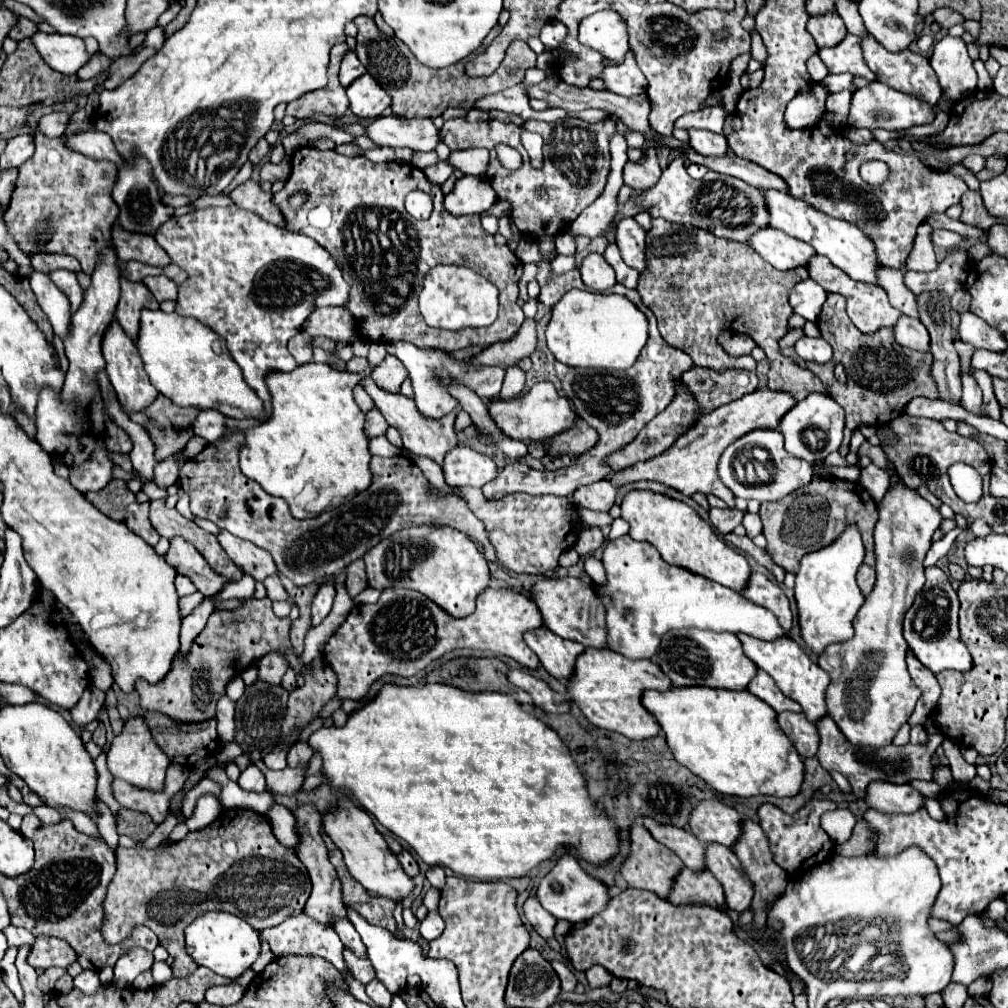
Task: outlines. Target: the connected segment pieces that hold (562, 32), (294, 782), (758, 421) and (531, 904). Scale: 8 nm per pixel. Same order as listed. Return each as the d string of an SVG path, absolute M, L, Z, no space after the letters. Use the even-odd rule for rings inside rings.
M549 21L549 23L541 29L539 39L545 43L545 47L549 47L549 49L557 49L559 43L565 39L565 35L567 35L565 25L561 25L559 21Z
M307 765L285 767L281 771L263 769L263 775L267 779L267 787L271 791L277 791L277 793L283 793L283 795L297 793L301 789L303 781L305 781L305 773L307 773Z
M761 387L733 403L727 403L713 413L703 415L693 429L689 429L685 435L681 435L665 453L659 457L653 457L649 461L641 461L637 465L631 465L627 469L615 471L609 475L609 481L615 487L621 487L625 483L635 483L635 481L657 481L663 483L683 495L693 495L693 493L713 493L715 497L723 499L729 509L735 508L735 497L719 479L717 475L717 463L721 453L737 441L737 437L749 433L751 429L777 429L781 417L785 411L789 411L797 401L793 399L791 393L787 391L773 391L769 387Z
M529 897L529 899L525 901L523 913L525 913L525 919L533 925L533 929L535 929L543 939L551 939L551 937L553 937L553 929L555 929L557 919L555 919L553 915L549 915L535 897Z

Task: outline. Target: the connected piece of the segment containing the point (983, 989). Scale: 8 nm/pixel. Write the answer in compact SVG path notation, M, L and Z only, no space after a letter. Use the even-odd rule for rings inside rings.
M979 977L971 985L967 985L969 997L987 997L989 995L989 977Z

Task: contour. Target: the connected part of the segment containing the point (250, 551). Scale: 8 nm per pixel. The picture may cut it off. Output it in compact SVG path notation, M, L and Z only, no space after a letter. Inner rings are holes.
M221 531L217 535L217 539L221 541L221 547L227 551L227 555L233 559L233 563L245 575L251 575L255 581L263 581L269 575L279 573L275 563L273 563L273 557L265 549L261 549L245 539L237 539L225 531Z

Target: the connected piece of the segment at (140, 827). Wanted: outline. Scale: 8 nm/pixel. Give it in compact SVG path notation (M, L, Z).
M131 809L119 811L119 825L117 825L119 835L129 835L135 841L145 841L155 831L155 827L157 823L153 823L153 819L145 813L137 813Z

